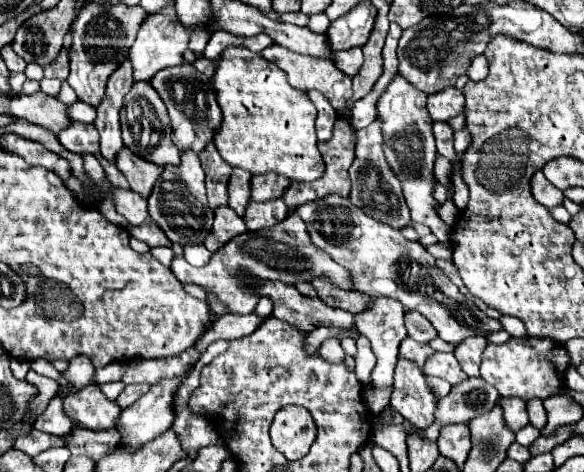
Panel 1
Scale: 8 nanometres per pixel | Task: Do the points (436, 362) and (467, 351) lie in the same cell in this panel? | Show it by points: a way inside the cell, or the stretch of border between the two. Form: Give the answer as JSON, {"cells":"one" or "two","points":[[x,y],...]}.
{"cells":"two","points":[[454,353],[455,357],[458,359],[458,362],[460,363],[460,366],[462,367],[462,370],[469,377]]}

